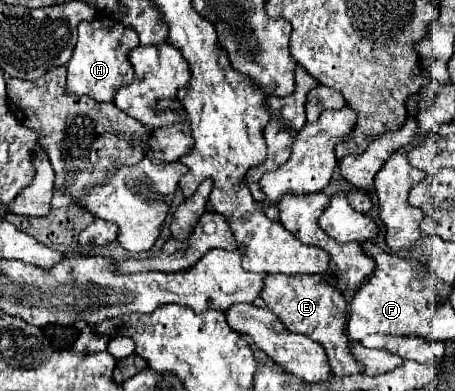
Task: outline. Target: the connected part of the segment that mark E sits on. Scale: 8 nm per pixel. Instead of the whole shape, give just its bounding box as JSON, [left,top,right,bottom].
[260,274,358,374]

